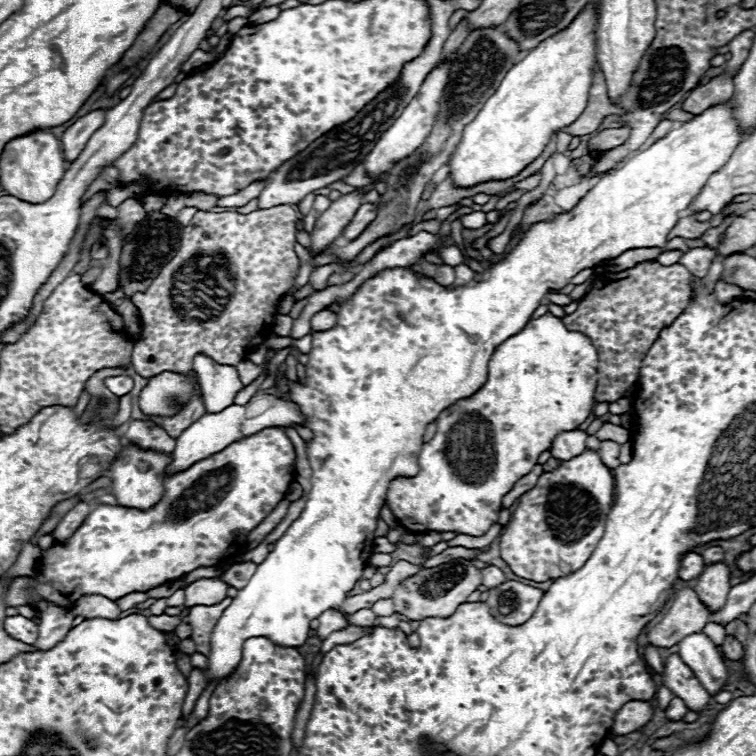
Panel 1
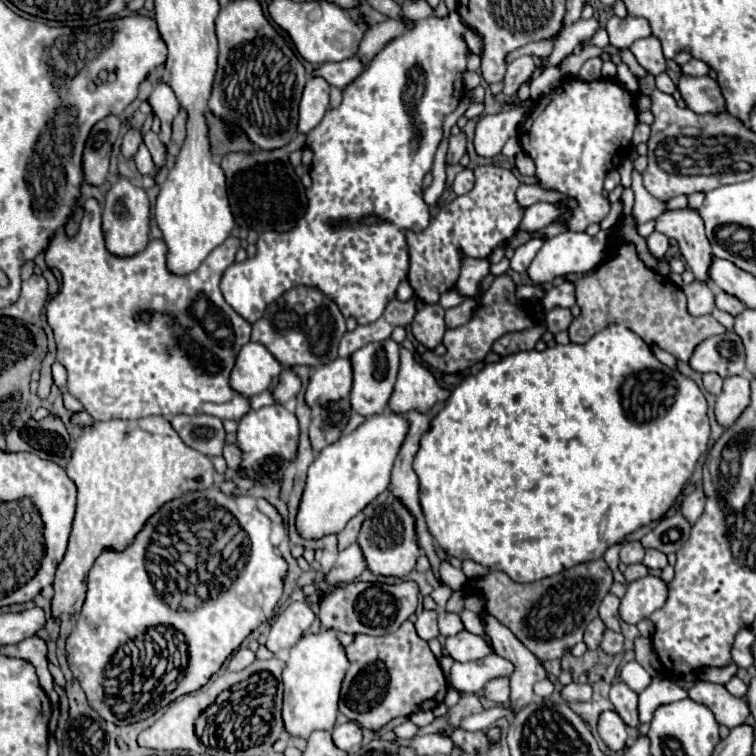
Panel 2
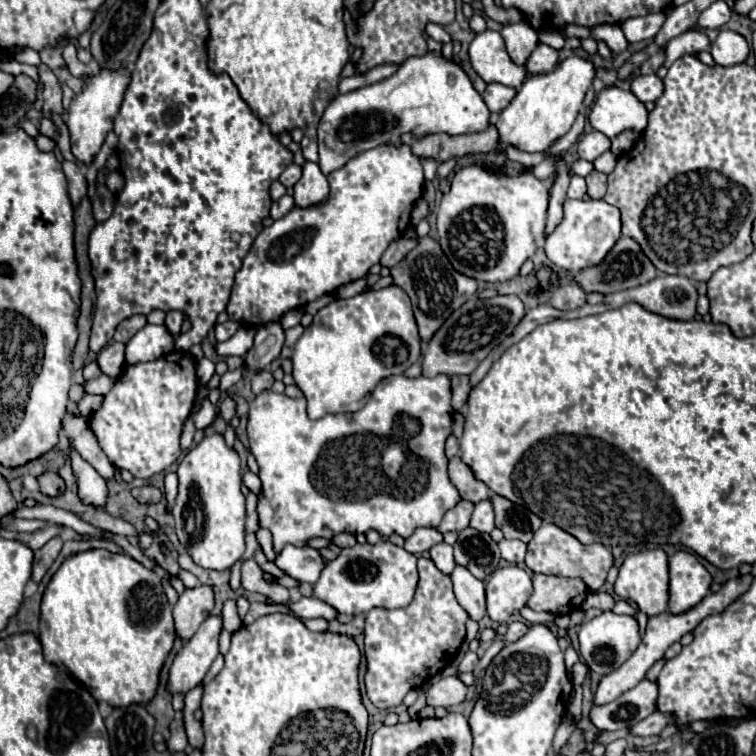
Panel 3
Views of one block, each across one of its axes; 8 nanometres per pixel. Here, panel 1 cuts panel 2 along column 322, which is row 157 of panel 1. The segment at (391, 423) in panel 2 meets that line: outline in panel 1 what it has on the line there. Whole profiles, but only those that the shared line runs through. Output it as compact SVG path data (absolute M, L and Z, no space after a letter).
M586 6L568 28L540 42L534 50L528 52L528 56L522 62L514 64L508 70L496 94L492 94L486 100L476 120L472 120L468 128L464 128L462 140L458 142L456 150L452 152L446 164L450 168L450 178L458 188L470 188L488 180L506 180L520 174L530 162L534 162L542 154L542 150L546 148L556 130L572 124L584 112L588 104L588 92L592 86L592 68L596 66L594 28L596 28L596 8Z

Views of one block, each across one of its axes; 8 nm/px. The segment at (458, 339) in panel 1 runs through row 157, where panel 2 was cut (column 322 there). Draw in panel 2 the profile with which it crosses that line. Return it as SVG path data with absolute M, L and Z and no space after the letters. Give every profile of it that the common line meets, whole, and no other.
M322 628L318 634L302 636L290 650L290 658L282 672L284 706L282 720L290 736L308 738L314 730L332 730L338 714L338 698L348 660L344 648L336 640L334 630Z

